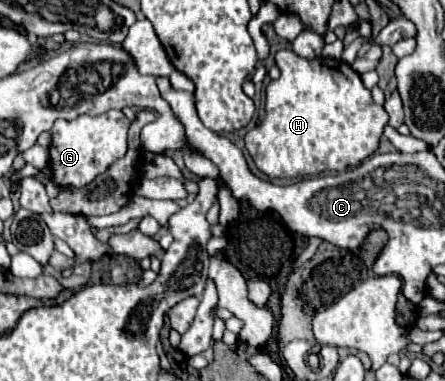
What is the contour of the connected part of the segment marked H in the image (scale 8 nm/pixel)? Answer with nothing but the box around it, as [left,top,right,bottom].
[245,50,387,179]

